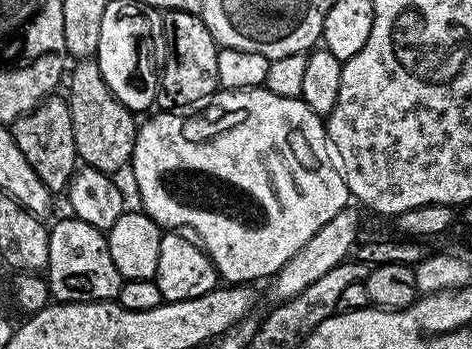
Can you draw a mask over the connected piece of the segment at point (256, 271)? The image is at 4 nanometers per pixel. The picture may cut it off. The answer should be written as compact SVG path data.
M220 88L191 112L177 108L171 112L156 112L148 117L152 116L153 118L148 118L145 122L143 119L139 123L130 163L132 178L136 181L137 192L140 193L139 205L143 213L150 215L161 228L167 228L172 232L191 232L195 241L204 247L225 283L256 284L259 278L271 279L286 265L290 256L294 256L294 252L298 252L298 248L302 248L302 244L306 244L306 240L310 240L310 236L314 236L314 232L322 228L322 224L334 220L334 216L338 216L338 212L342 212L349 205L348 186L344 183L344 175L340 173L337 159L329 143L325 119L315 114L301 98L274 96L274 92L263 88L255 90Z

